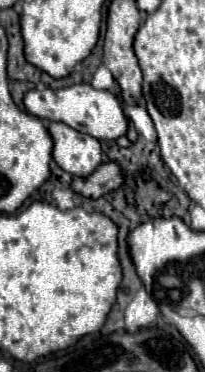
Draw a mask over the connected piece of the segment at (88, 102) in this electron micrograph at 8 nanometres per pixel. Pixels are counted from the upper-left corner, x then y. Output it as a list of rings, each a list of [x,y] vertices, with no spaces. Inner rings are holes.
[[[73,84],[69,88],[59,90],[29,90],[23,102],[29,114],[49,122],[63,122],[83,134],[91,134],[97,140],[117,140],[119,136],[127,134],[129,120],[117,96],[109,90],[95,90],[91,84]]]

